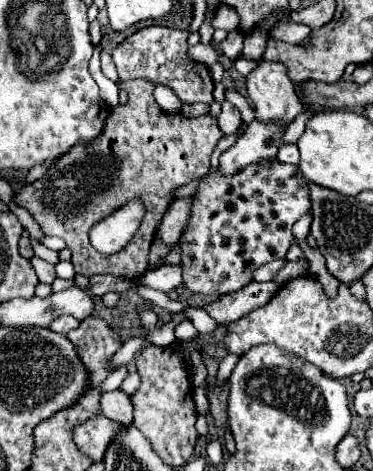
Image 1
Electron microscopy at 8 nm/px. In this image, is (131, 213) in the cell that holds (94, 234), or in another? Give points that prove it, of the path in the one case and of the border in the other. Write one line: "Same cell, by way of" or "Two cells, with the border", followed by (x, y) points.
Same cell, by way of (112, 231)

